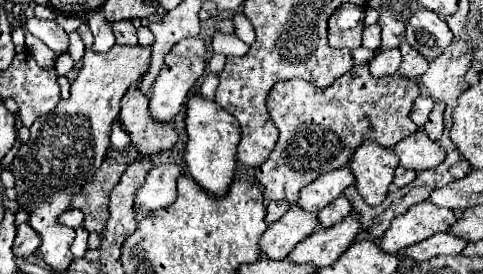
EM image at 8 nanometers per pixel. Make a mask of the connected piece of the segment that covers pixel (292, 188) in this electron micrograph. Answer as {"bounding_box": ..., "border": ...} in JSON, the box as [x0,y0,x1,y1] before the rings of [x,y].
{"bounding_box":[254,64,420,204],"border":[[[368,64],[354,66],[324,89],[300,78],[274,84],[268,92],[266,108],[280,130],[280,138],[268,160],[254,168],[264,196],[268,200],[288,200],[296,204],[304,186],[330,170],[346,166],[364,140],[376,140],[384,148],[394,148],[400,140],[418,130],[410,120],[410,110],[418,94],[420,88],[414,80],[404,76],[376,80],[370,76]]]}

